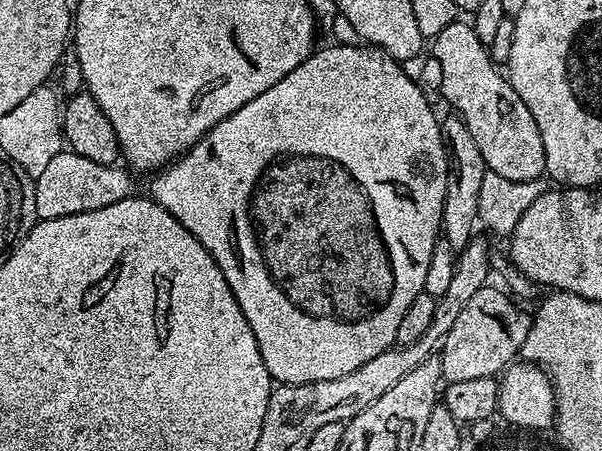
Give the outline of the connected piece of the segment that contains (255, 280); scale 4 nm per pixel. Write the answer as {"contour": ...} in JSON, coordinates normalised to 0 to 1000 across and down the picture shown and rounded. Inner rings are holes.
{"contour":[[[593,102],[542,104],[537,113],[523,111],[515,129],[507,131],[498,144],[492,144],[492,153],[485,153],[485,162],[478,162],[478,171],[472,171],[472,180],[458,180],[458,188],[452,188],[452,197],[439,197],[439,206],[432,206],[432,215],[419,215],[419,224],[412,224],[412,233],[399,233],[399,242],[392,242],[392,251],[372,259],[372,268],[365,268],[352,286],[346,286],[346,295],[336,302],[332,313],[326,313],[326,322],[319,322],[287,361],[251,395],[256,399],[249,406],[248,439],[259,443],[272,463],[279,463],[279,472],[286,472],[286,481],[292,481],[292,490],[299,490],[299,499],[306,499],[306,508],[312,508],[312,517],[319,517],[319,525],[326,525],[332,534],[332,543],[339,543],[339,552],[346,552],[346,561],[352,561],[359,588],[365,588],[365,605],[372,605],[372,623],[379,623],[379,641],[385,641],[412,721],[419,721],[425,765],[432,765],[432,792],[439,792],[439,809],[445,809],[450,843],[460,845],[463,851],[551,845],[551,836],[571,836],[571,827],[585,827],[585,818],[598,818],[598,809],[618,800],[618,792],[625,792],[625,783],[650,776],[658,761],[658,729],[664,729],[664,712],[671,703],[671,694],[678,694],[678,676],[684,676],[684,667],[691,667],[691,659],[703,643],[704,612],[711,605],[711,579],[718,579],[718,552],[728,541],[734,510],[734,466],[746,388],[746,355],[738,313],[733,308],[733,271],[718,251],[718,242],[711,233],[704,206],[698,206],[691,180],[684,180],[684,171],[678,171],[678,162],[671,162],[663,133],[641,120],[630,104]]]}

